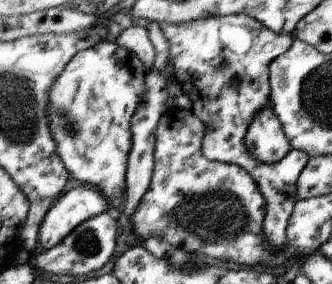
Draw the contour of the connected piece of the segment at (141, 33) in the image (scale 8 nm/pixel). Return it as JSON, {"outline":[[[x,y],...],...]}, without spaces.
{"outline":[[[131,26],[124,29],[115,42],[138,55],[149,71],[155,67],[156,48],[153,47],[152,40],[149,39],[147,27]]]}

